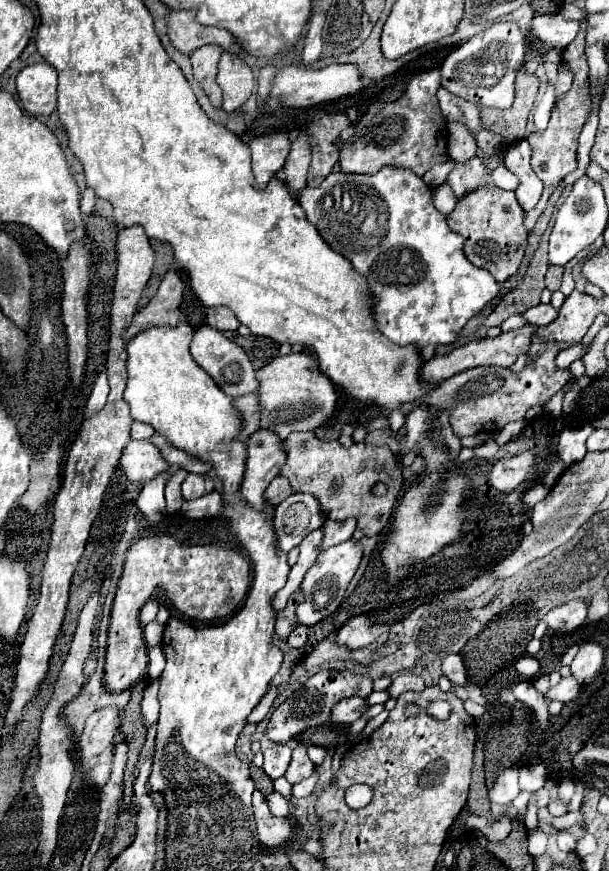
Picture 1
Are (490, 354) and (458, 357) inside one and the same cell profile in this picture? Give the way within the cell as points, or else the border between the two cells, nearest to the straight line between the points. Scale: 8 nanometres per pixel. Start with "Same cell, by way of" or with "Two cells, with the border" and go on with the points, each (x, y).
Same cell, by way of (477, 349)

